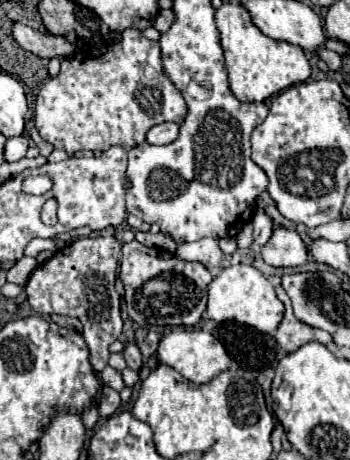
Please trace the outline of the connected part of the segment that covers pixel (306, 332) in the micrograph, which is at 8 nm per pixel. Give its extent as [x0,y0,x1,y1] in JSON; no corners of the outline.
[274,285,332,353]

